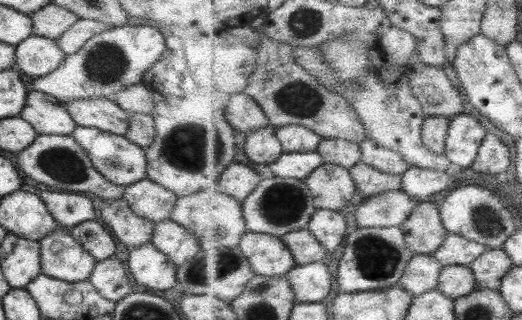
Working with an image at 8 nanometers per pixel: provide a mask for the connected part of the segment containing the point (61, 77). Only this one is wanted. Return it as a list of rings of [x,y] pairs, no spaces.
[[[125,23],[119,27],[107,28],[100,34],[92,35],[73,55],[65,54],[64,61],[61,61],[57,69],[53,69],[46,76],[34,78],[31,89],[50,95],[62,104],[71,99],[107,98],[130,85],[137,85],[142,82],[144,73],[161,58],[164,47],[163,39],[157,28],[147,25],[137,24],[134,26]]]

